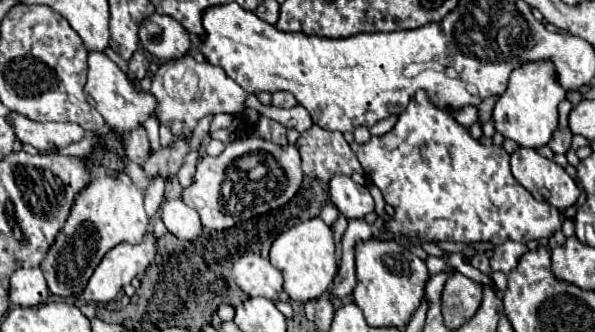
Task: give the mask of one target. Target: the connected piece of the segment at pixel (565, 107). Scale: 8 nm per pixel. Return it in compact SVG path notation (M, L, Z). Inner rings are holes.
M563 100L559 104L559 126L549 142L549 148L555 152L555 154L565 154L569 148L571 148L571 130L569 130L569 112L571 112L571 102L569 100Z

